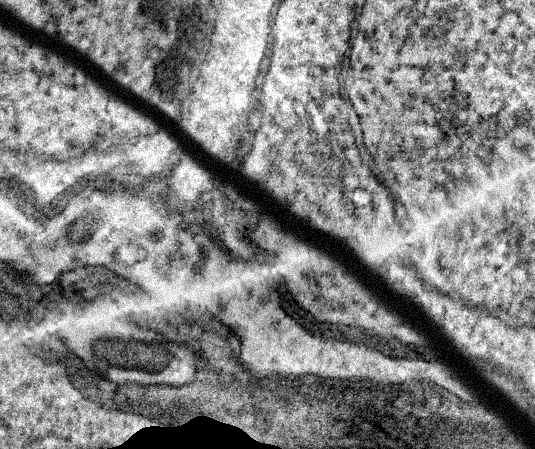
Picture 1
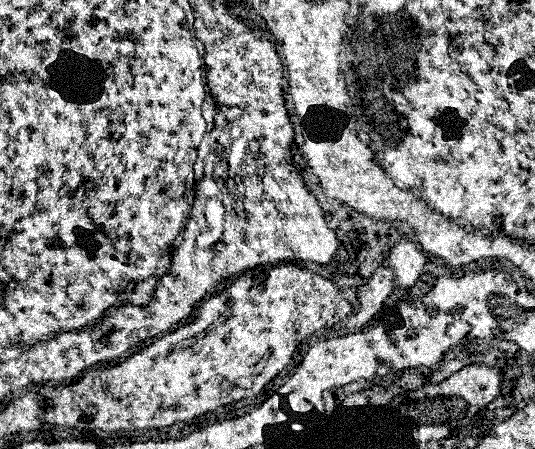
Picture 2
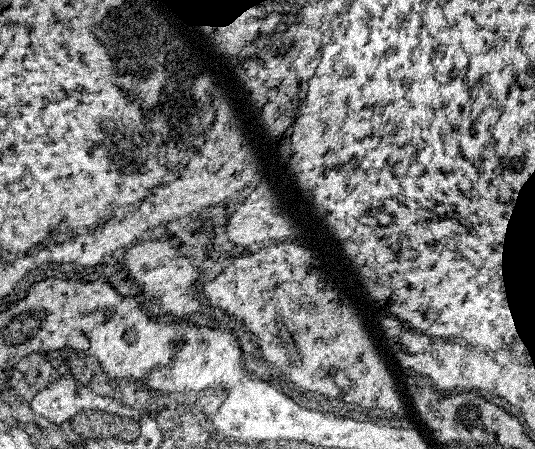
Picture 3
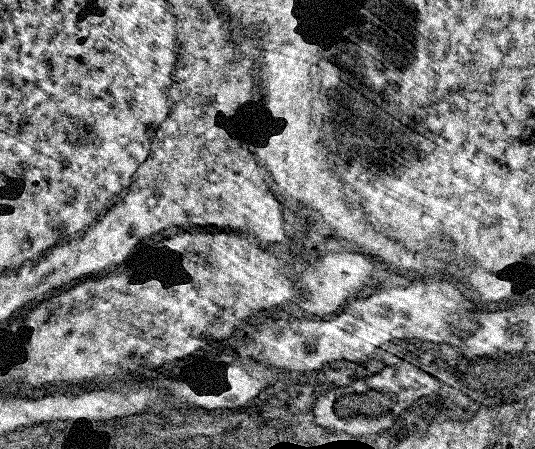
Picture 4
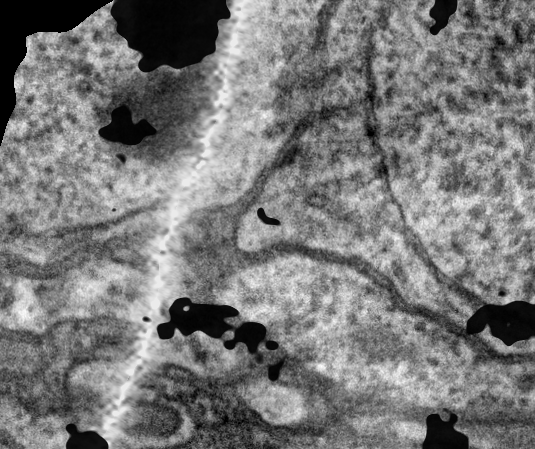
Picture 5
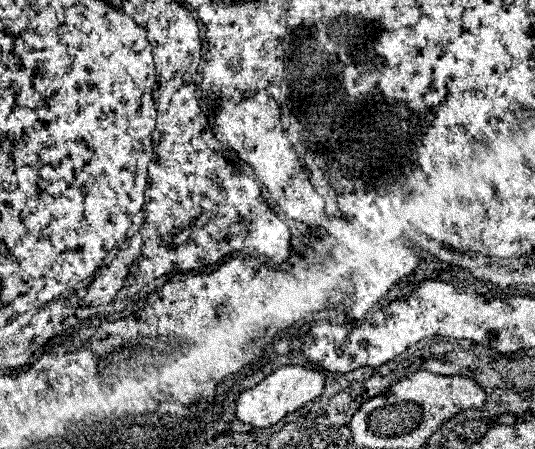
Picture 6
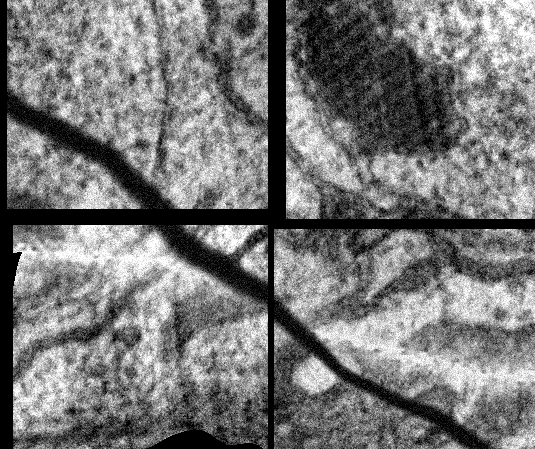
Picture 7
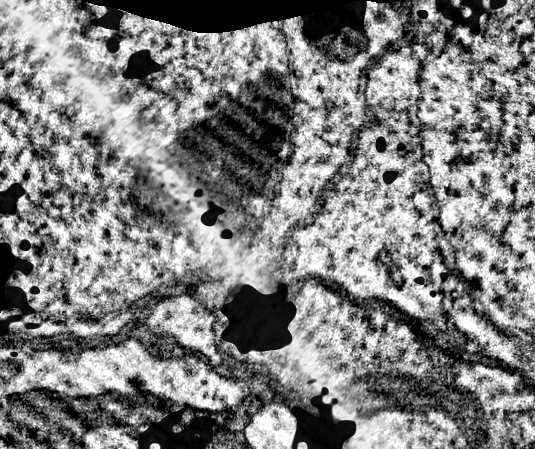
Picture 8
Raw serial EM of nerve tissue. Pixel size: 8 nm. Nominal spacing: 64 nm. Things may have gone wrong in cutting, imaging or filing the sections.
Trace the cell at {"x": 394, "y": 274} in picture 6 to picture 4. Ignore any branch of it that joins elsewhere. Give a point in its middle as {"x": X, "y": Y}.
{"x": 329, "y": 281}

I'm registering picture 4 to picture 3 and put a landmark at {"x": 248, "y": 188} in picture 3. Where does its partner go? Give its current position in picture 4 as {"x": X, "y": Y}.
{"x": 268, "y": 178}

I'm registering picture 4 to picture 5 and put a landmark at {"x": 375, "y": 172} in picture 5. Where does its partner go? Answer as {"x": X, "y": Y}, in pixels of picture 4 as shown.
{"x": 161, "y": 144}

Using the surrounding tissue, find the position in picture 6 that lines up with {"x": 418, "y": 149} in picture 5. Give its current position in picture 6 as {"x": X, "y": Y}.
{"x": 115, "y": 158}

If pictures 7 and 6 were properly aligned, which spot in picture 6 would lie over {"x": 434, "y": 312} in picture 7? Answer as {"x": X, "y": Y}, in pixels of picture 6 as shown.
{"x": 428, "y": 329}

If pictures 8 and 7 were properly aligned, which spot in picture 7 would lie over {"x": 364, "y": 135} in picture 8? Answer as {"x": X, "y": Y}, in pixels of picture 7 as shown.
{"x": 213, "y": 65}

